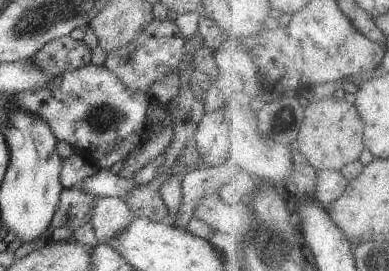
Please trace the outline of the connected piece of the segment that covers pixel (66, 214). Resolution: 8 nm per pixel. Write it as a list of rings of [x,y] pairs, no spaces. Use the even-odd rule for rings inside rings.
[[[79,187],[64,188],[60,194],[58,209],[51,222],[50,231],[57,226],[69,226],[75,228],[77,225],[92,220],[94,200],[99,196],[80,189]]]

